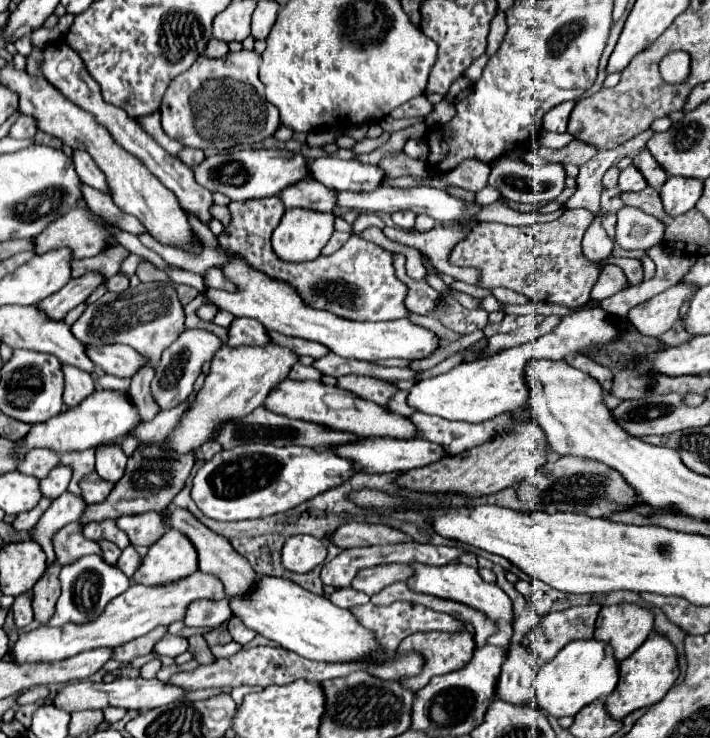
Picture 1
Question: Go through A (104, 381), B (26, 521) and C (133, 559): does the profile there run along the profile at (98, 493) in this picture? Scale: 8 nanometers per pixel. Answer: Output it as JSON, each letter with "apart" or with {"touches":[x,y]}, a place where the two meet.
{"A":"apart","B":"apart","C":"apart"}

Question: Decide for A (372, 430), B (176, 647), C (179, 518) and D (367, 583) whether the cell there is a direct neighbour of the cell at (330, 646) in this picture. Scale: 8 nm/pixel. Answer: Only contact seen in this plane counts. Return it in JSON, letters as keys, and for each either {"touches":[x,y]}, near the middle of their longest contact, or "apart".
{"A":"apart","B":"apart","C":{"touches":[247,591]},"D":"apart"}

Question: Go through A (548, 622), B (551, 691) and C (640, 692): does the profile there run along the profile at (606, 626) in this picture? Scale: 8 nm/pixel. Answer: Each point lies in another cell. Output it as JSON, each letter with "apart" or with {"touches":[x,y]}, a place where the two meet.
{"A":{"touches":[595,621]},"B":{"touches":[609,646]},"C":{"touches":[636,648]}}

